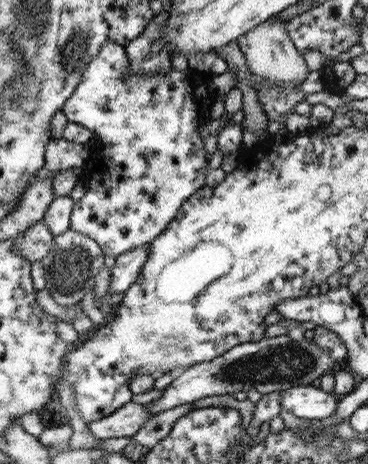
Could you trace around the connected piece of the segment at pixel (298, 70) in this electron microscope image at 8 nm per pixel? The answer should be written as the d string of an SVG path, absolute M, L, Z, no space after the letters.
M269 17L267 21L259 23L253 29L237 38L237 45L245 58L250 73L254 73L261 79L269 81L299 83L307 77L309 69L303 60L302 50L295 47L285 29L285 20L275 20L275 17Z

